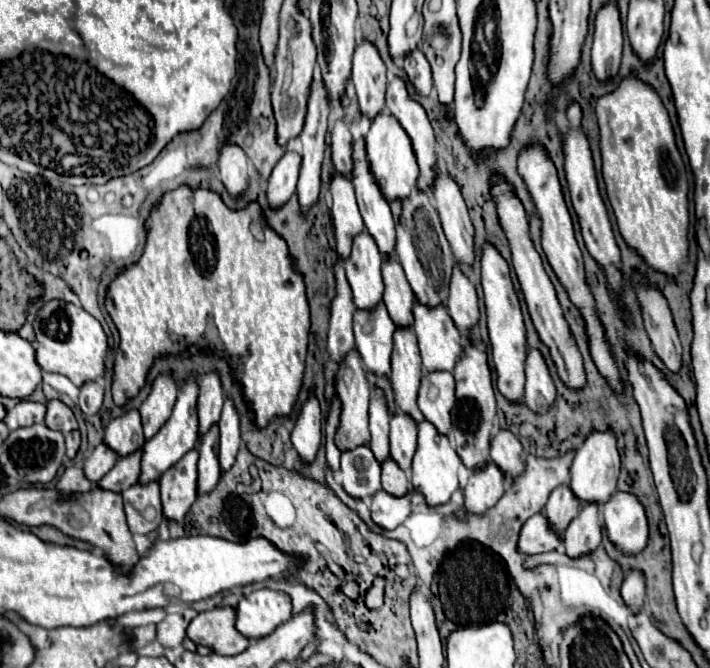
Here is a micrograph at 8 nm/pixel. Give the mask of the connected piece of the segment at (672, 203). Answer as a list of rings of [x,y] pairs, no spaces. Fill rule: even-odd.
[[[634,76],[622,80],[622,84],[608,96],[602,96],[596,104],[596,116],[600,124],[600,148],[602,148],[602,174],[608,190],[610,204],[614,208],[620,234],[624,242],[636,250],[644,262],[656,272],[676,278],[682,264],[688,260],[688,180],[686,168],[676,148],[674,130],[660,96]]]

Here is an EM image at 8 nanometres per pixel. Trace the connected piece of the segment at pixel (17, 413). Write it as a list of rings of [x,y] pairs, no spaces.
[[[20,400],[12,410],[8,410],[4,424],[10,430],[16,430],[20,426],[32,426],[36,422],[44,422],[46,416],[46,404],[32,402],[32,400]]]

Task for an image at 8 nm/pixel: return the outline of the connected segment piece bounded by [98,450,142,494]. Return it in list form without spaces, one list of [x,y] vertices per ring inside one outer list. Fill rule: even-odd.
[[[140,450],[130,454],[130,456],[124,456],[124,458],[118,458],[116,466],[98,482],[100,488],[104,490],[110,490],[110,492],[116,492],[116,494],[122,494],[124,490],[128,490],[132,484],[136,484],[138,476],[140,476]]]

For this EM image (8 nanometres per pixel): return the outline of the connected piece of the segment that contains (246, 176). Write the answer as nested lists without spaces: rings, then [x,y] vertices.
[[[224,146],[218,158],[218,174],[228,194],[232,198],[240,198],[242,192],[246,192],[250,180],[250,166],[246,154],[238,146]]]

